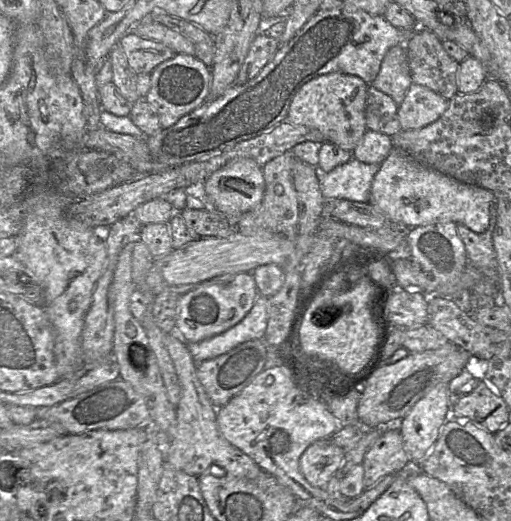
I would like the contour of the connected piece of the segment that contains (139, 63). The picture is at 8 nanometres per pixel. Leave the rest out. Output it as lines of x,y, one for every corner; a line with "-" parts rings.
134,33
123,36
119,46
136,74
151,74
159,64
175,55
175,52
164,44

